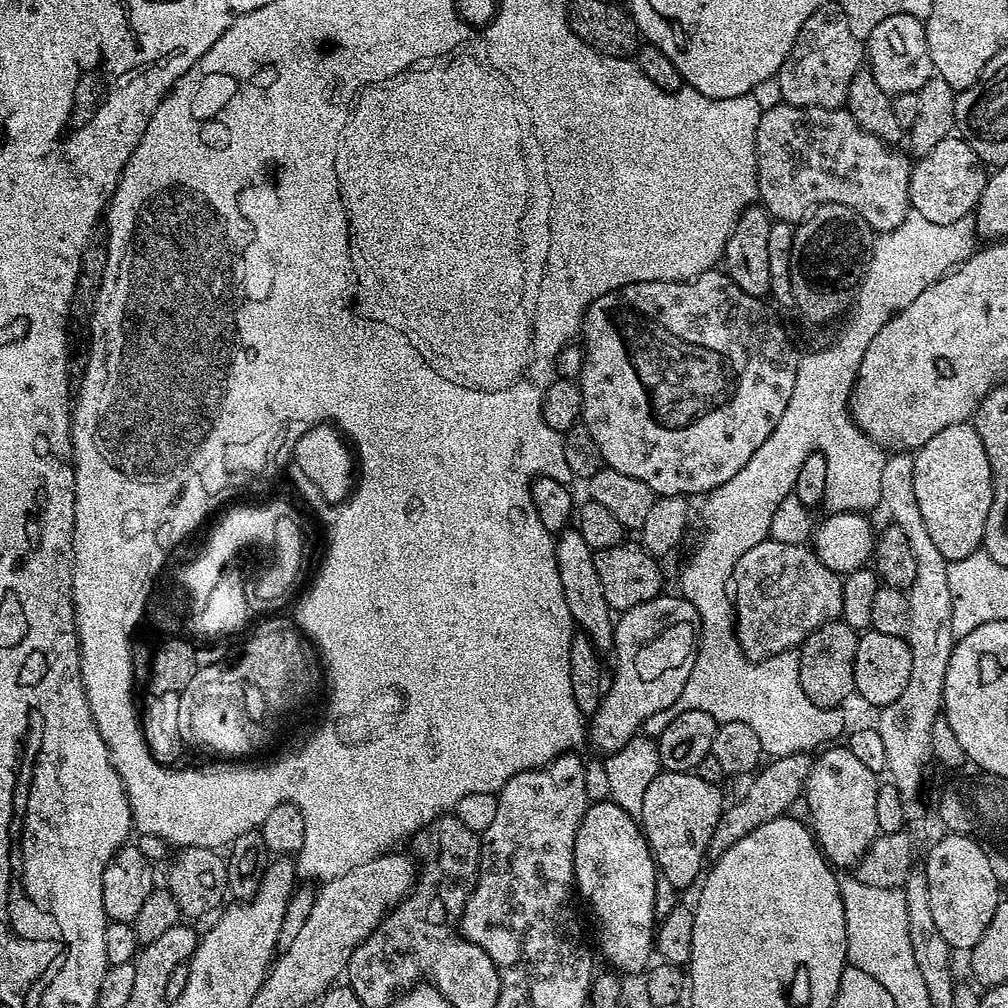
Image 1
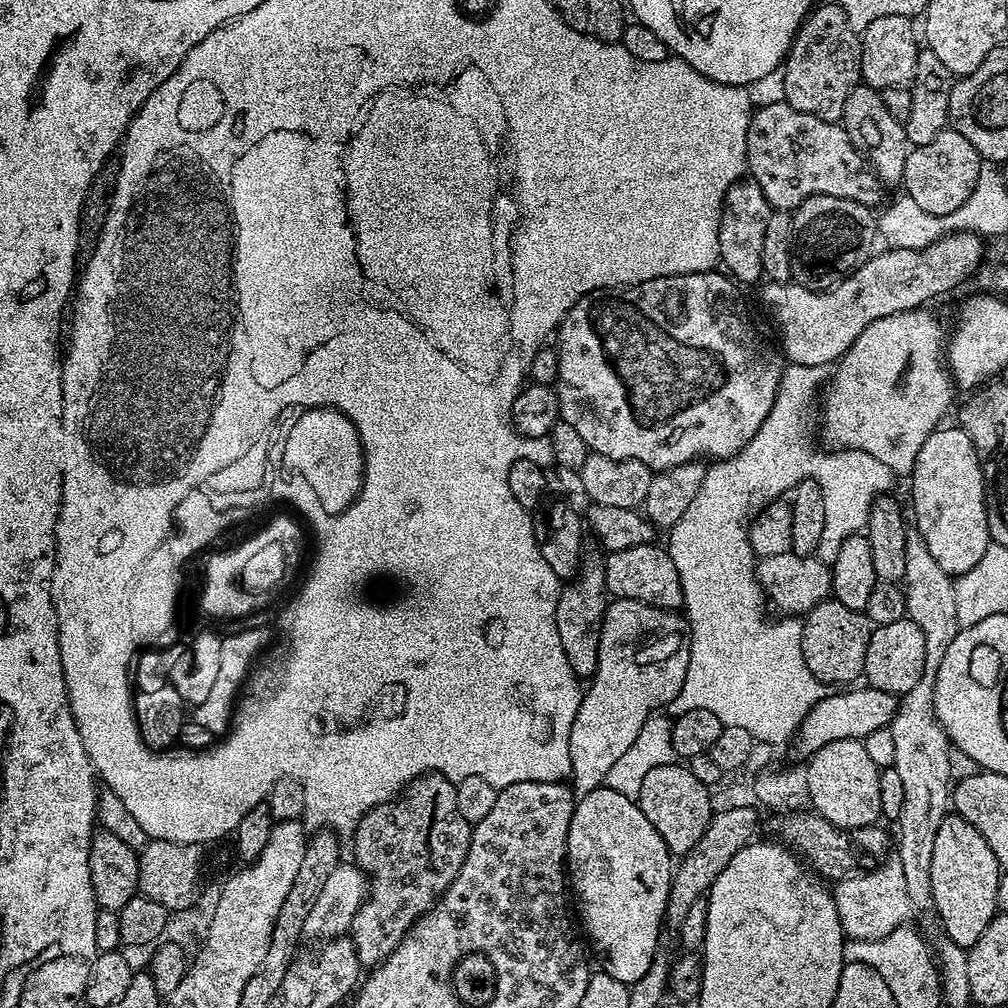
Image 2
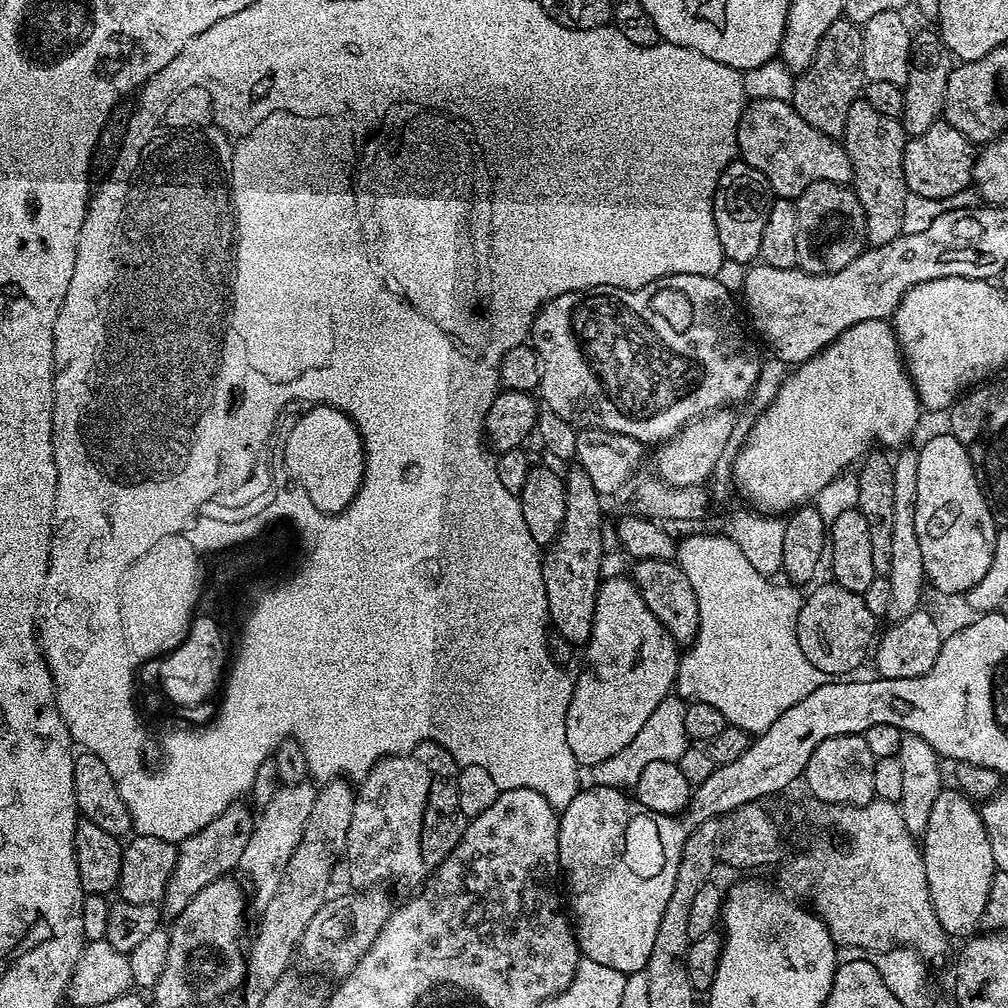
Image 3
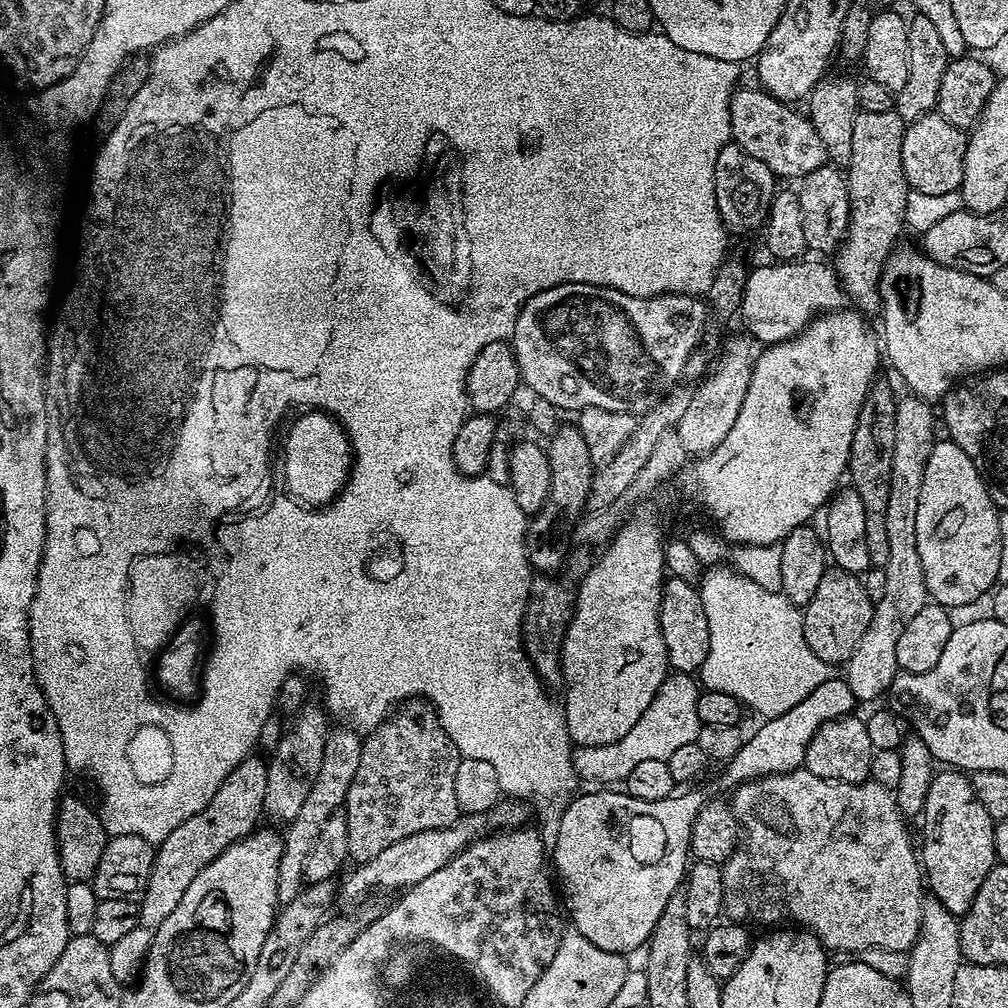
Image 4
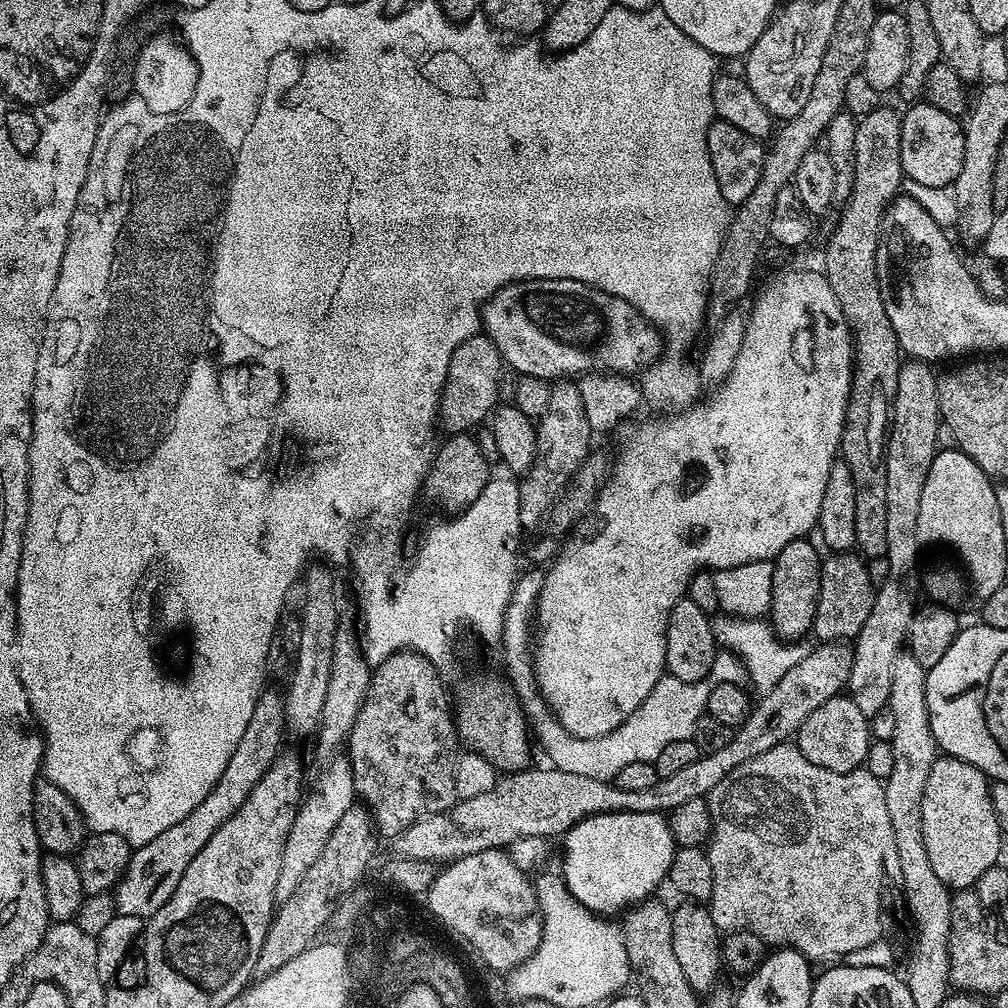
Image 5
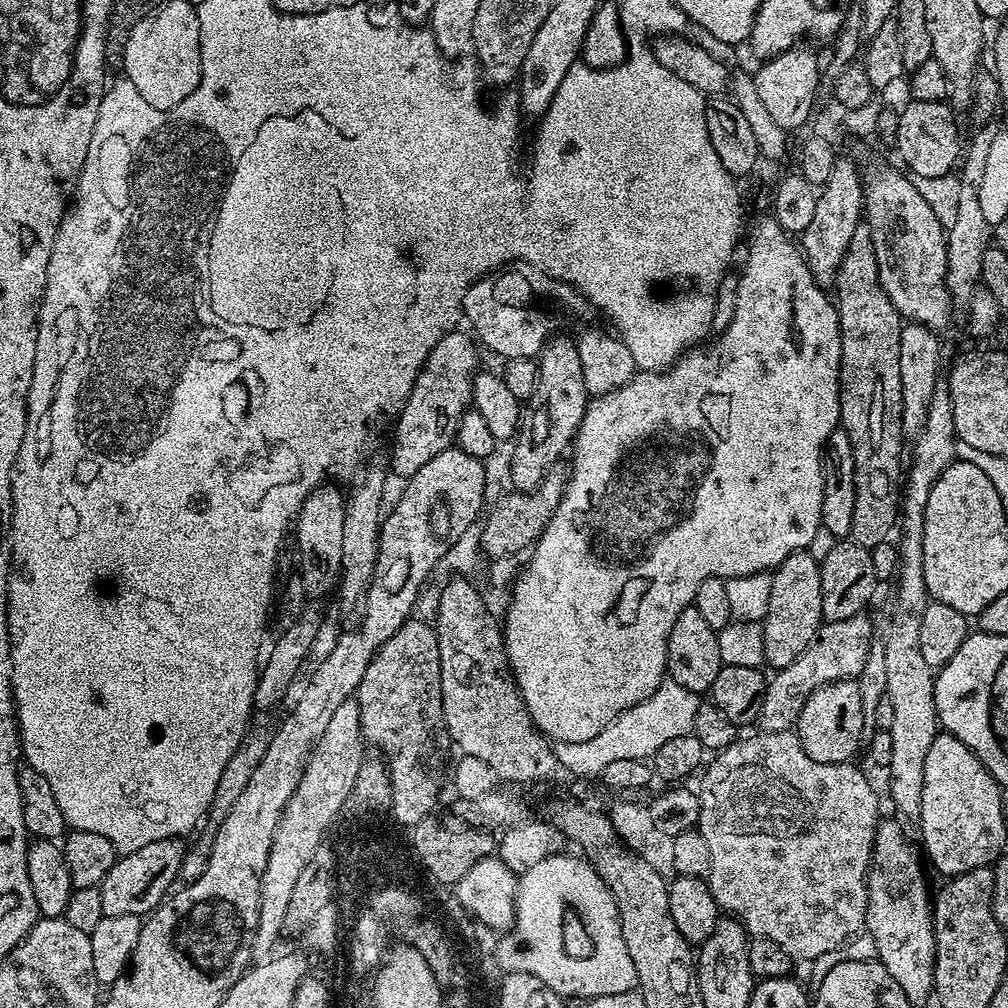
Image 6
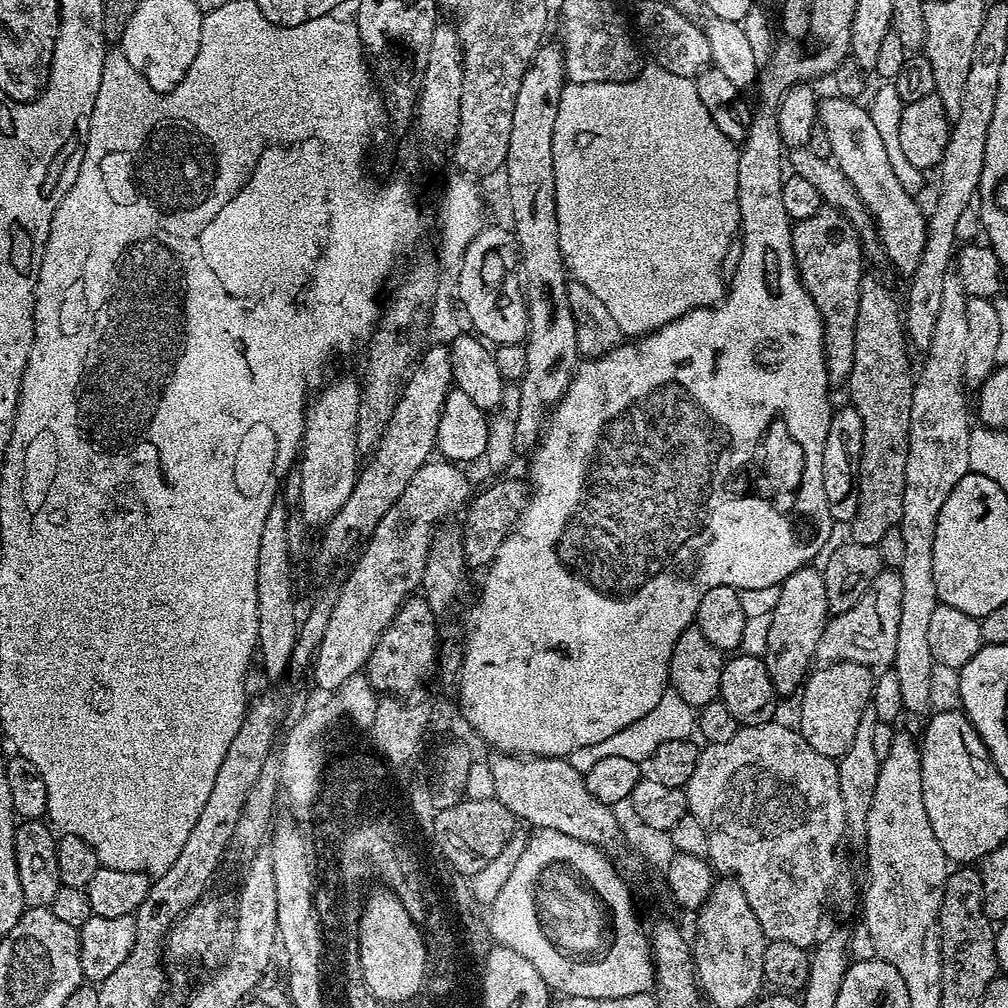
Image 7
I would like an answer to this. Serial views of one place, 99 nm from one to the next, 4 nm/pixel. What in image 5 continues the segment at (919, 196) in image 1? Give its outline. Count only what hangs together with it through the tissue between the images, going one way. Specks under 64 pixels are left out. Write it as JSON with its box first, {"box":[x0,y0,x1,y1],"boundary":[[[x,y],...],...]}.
{"box":[900,102,964,188],"boundary":[[[917,102],[900,118],[902,126],[902,170],[907,179],[922,182],[922,186],[952,188],[958,174],[962,174],[964,157],[964,129],[955,116],[938,110],[938,106]]]}

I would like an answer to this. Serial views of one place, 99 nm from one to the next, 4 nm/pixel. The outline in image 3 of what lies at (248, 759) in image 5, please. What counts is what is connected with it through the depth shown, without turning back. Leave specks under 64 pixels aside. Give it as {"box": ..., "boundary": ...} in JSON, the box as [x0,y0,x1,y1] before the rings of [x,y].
{"box":[162,802,256,917],"boundary":[[[237,802],[230,805],[225,812],[218,814],[218,818],[214,818],[214,822],[210,822],[190,838],[179,841],[176,849],[176,869],[174,874],[170,874],[170,882],[166,886],[162,901],[165,917],[180,916],[182,910],[190,906],[194,894],[202,890],[202,886],[210,886],[210,882],[221,880],[223,876],[239,869],[242,850],[246,850],[246,842],[250,842],[250,834],[256,825],[253,809],[245,804]]]}

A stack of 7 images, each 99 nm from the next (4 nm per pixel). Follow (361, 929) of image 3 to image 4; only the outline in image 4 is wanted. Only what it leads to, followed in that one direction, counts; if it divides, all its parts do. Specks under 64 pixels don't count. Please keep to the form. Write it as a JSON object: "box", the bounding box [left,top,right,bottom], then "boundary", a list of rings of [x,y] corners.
{"box":[339,798,528,902],"boundary":[[[504,798],[487,812],[461,815],[450,826],[438,830],[422,830],[418,834],[410,834],[410,838],[402,838],[402,842],[394,842],[394,846],[386,846],[386,850],[382,850],[378,858],[370,858],[364,864],[353,867],[354,870],[345,878],[344,885],[339,885],[339,895],[352,900],[348,902],[359,902],[372,894],[375,888],[412,888],[422,882],[422,878],[430,878],[434,870],[442,870],[448,860],[453,860],[462,849],[479,840],[481,836],[493,830],[521,827],[527,821],[524,819],[528,812],[520,804],[523,803],[519,799]]]}

